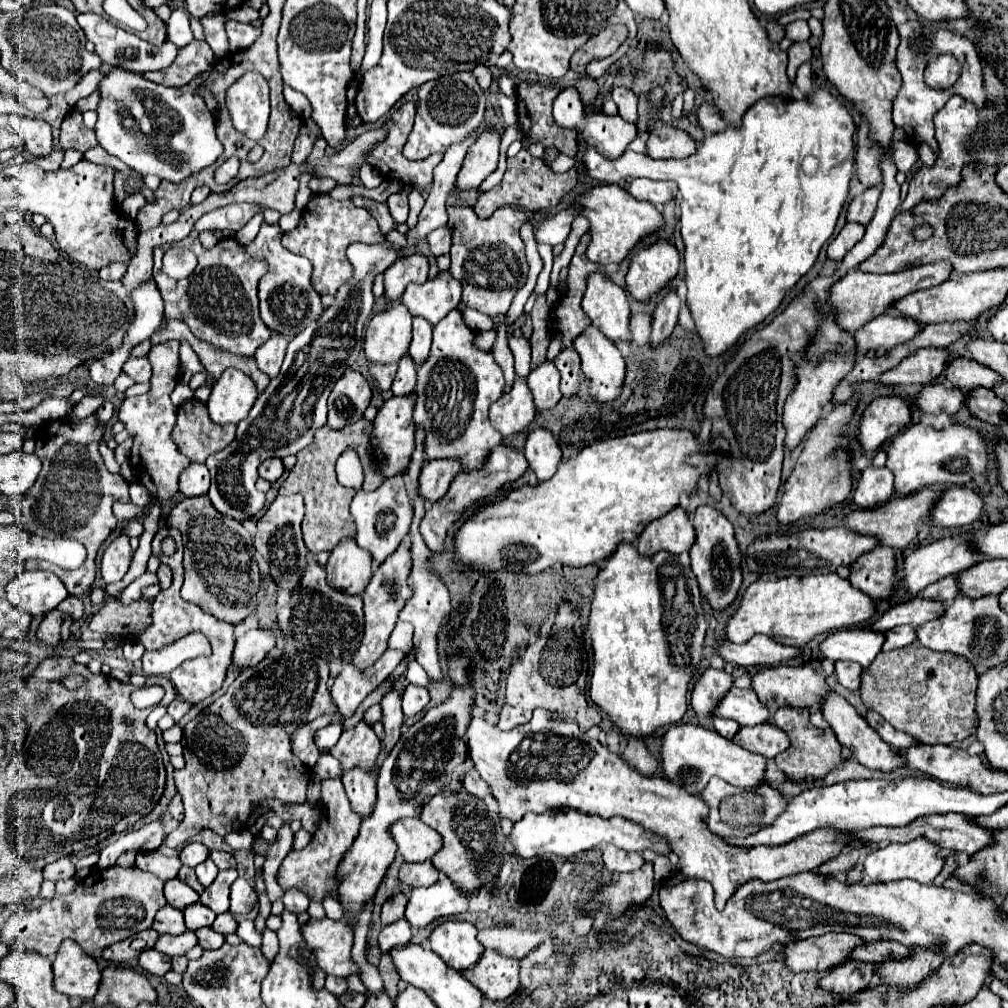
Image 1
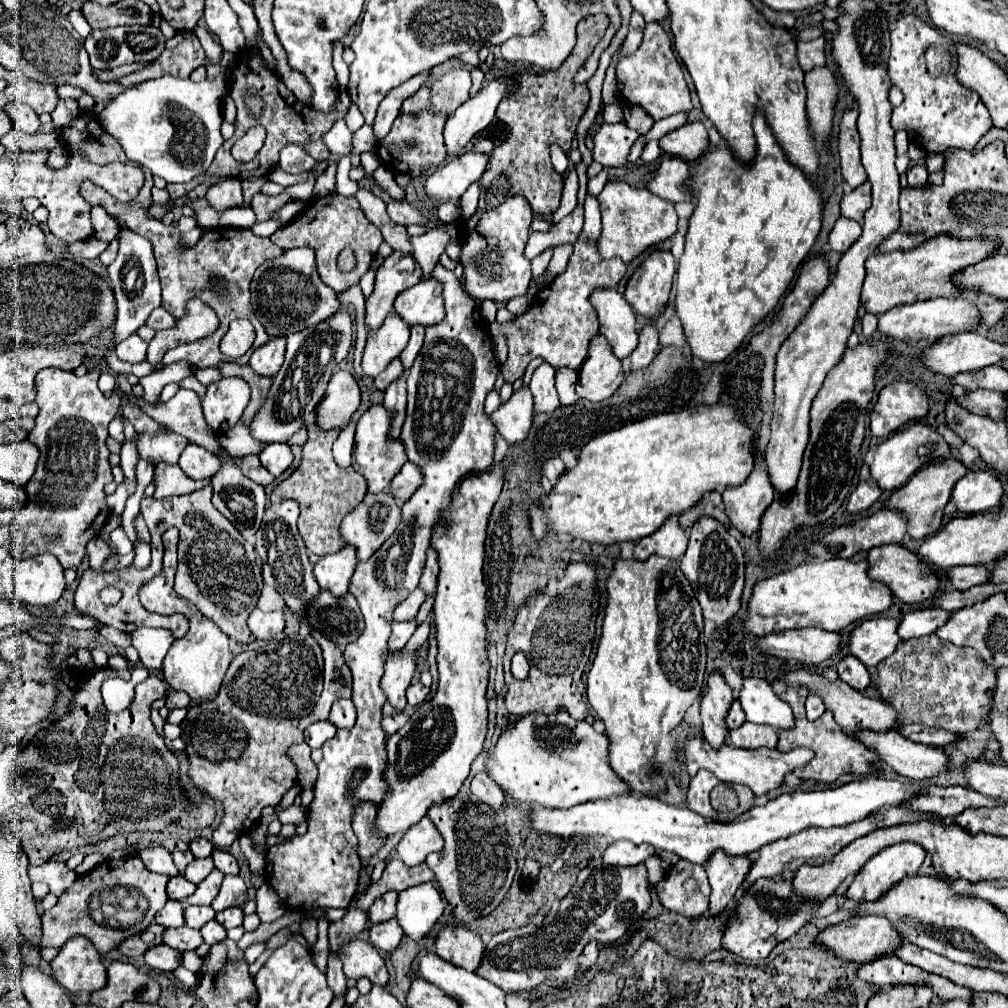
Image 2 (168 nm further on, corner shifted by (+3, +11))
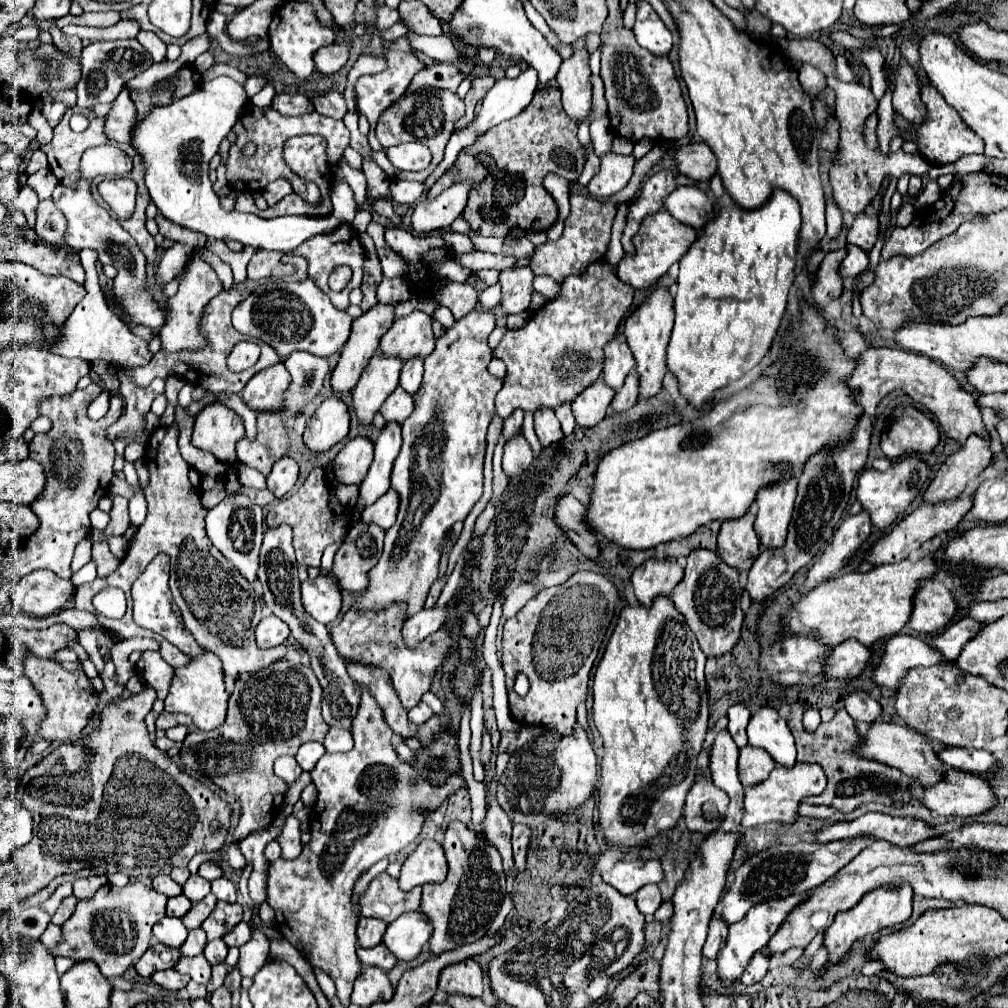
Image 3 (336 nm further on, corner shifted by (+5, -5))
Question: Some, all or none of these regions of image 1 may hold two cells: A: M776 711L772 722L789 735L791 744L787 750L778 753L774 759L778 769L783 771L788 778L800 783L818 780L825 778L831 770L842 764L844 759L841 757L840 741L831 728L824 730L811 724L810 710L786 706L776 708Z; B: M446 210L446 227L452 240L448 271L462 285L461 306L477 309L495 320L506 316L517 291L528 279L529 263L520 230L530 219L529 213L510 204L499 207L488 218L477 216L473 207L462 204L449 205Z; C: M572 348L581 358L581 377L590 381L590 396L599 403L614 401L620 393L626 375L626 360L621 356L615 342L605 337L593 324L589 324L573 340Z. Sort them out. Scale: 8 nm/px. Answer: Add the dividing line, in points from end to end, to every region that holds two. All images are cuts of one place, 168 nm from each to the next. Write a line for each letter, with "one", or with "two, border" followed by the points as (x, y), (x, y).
A: one
B: one
C: one

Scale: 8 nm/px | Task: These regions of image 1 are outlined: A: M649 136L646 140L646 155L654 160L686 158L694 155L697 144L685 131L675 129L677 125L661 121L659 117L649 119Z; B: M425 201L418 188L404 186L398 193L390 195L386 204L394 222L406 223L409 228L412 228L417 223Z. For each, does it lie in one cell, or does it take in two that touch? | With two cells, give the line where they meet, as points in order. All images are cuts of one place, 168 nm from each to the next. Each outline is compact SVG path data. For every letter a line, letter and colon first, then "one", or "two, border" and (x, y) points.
A: one
B: two, border (408, 188), (407, 204), (409, 209), (406, 222)

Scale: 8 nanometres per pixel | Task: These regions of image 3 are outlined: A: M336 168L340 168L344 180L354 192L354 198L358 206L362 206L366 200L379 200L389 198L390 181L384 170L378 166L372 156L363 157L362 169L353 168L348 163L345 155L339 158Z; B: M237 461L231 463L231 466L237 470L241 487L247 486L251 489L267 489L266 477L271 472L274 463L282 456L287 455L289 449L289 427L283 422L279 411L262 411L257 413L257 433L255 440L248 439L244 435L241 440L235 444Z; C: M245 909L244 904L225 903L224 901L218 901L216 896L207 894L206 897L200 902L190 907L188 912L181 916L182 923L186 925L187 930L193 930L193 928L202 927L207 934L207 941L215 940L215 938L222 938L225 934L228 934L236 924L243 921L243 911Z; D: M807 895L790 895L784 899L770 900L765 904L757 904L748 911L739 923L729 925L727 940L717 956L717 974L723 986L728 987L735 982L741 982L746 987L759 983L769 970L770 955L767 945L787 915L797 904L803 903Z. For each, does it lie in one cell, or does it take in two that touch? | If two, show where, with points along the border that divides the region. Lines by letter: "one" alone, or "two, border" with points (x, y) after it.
A: two, border (362, 169), (366, 183), (366, 197), (368, 199)
B: two, border (237, 461), (239, 460), (254, 467), (265, 477)
C: two, border (218, 901), (203, 920), (201, 926)
D: two, border (766, 947), (764, 946), (759, 949), (748, 960), (741, 973), (740, 981)

